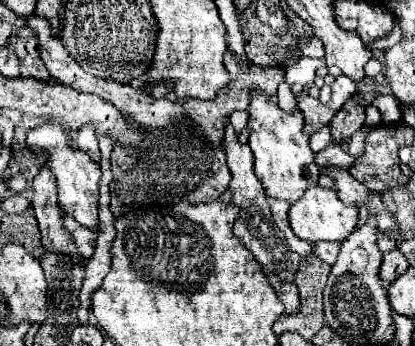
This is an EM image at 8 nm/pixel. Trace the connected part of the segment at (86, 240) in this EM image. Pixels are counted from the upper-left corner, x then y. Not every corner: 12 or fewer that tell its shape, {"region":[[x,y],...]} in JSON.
{"region":[[64,214],[76,248],[90,258],[96,248],[96,234]]}

